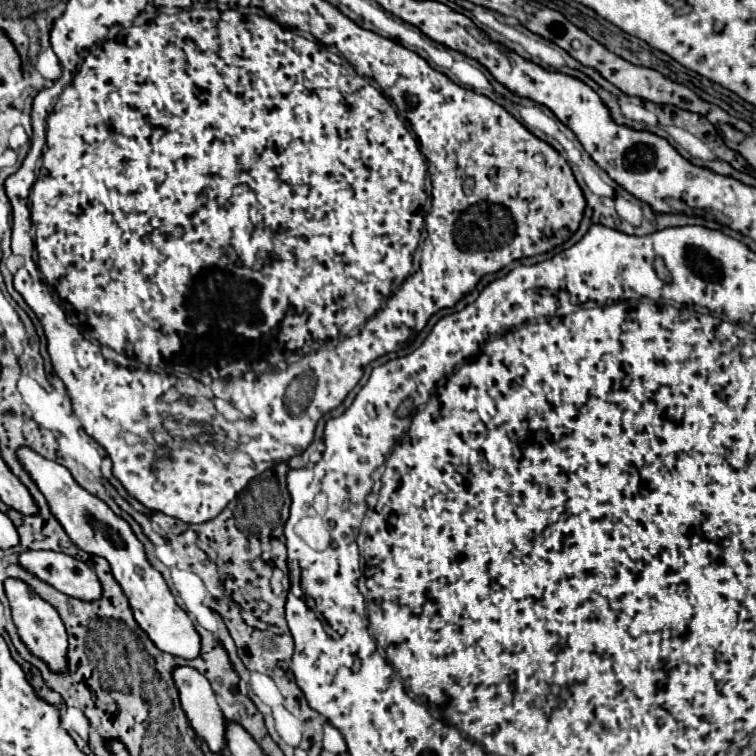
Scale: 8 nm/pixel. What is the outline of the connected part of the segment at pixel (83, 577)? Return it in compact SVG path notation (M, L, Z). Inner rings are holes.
M28 550L20 554L18 564L66 596L84 602L94 602L102 596L102 584L96 572L86 562L68 554L54 550Z

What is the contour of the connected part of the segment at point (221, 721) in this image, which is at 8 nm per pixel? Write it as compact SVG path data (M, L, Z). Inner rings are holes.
M190 666L176 668L174 680L176 680L178 692L180 692L182 708L184 708L186 716L188 716L188 720L190 720L196 736L204 740L204 744L208 746L210 752L214 752L214 754L226 754L226 718L222 714L220 704L216 702L216 696L214 696L214 690L212 690L210 682L198 670L194 670Z

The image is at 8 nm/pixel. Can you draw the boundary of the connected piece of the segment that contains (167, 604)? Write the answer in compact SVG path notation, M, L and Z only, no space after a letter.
M20 448L18 458L24 464L24 468L30 472L36 486L46 496L52 508L52 514L60 520L60 524L64 526L72 542L84 552L104 556L110 562L112 574L116 582L122 586L124 594L128 596L130 606L134 610L134 618L140 624L140 628L148 634L148 638L162 652L168 652L172 656L180 656L186 660L194 660L200 654L200 634L196 632L188 614L176 604L176 598L172 596L162 574L156 568L152 568L152 564L148 562L144 546L132 532L130 524L124 518L116 516L100 498L86 492L74 480L74 476L66 466L46 460L40 454L32 452L30 448Z

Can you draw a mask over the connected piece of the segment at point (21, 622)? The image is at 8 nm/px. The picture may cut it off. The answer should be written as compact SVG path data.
M16 578L4 580L4 592L8 596L8 602L12 608L12 620L18 628L22 642L28 646L28 650L34 656L40 656L52 670L64 672L68 640L66 640L66 628L62 624L56 608L50 606L46 600L42 600L28 584L24 584L22 580L16 580Z

